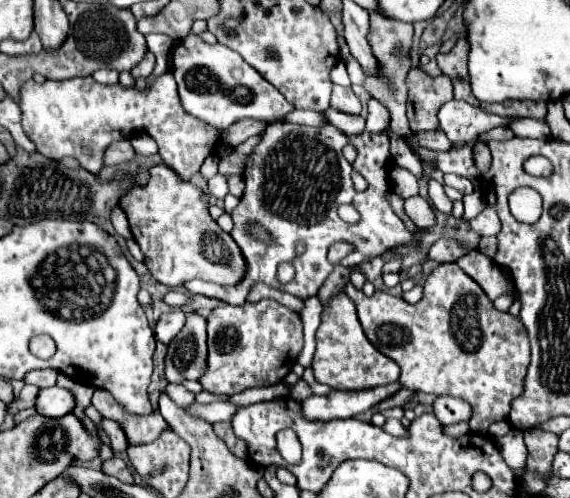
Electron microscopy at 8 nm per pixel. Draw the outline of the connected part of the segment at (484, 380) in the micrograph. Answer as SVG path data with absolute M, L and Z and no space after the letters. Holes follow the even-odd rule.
M456 262L439 265L428 275L424 297L416 305L410 305L404 299L398 299L384 291L376 291L372 297L366 297L352 283L344 287L344 293L356 305L358 319L370 343L380 353L384 353L386 357L400 365L402 385L406 389L434 393L438 397L450 395L468 401L474 411L470 419L470 431L478 435L486 435L488 427L494 421L508 419L512 399L516 399L516 395L520 395L520 391L524 389L524 377L530 363L528 333L518 317L498 311L488 299L488 295L484 295L482 287L474 279L470 279ZM458 311L460 311L460 337L456 331Z

